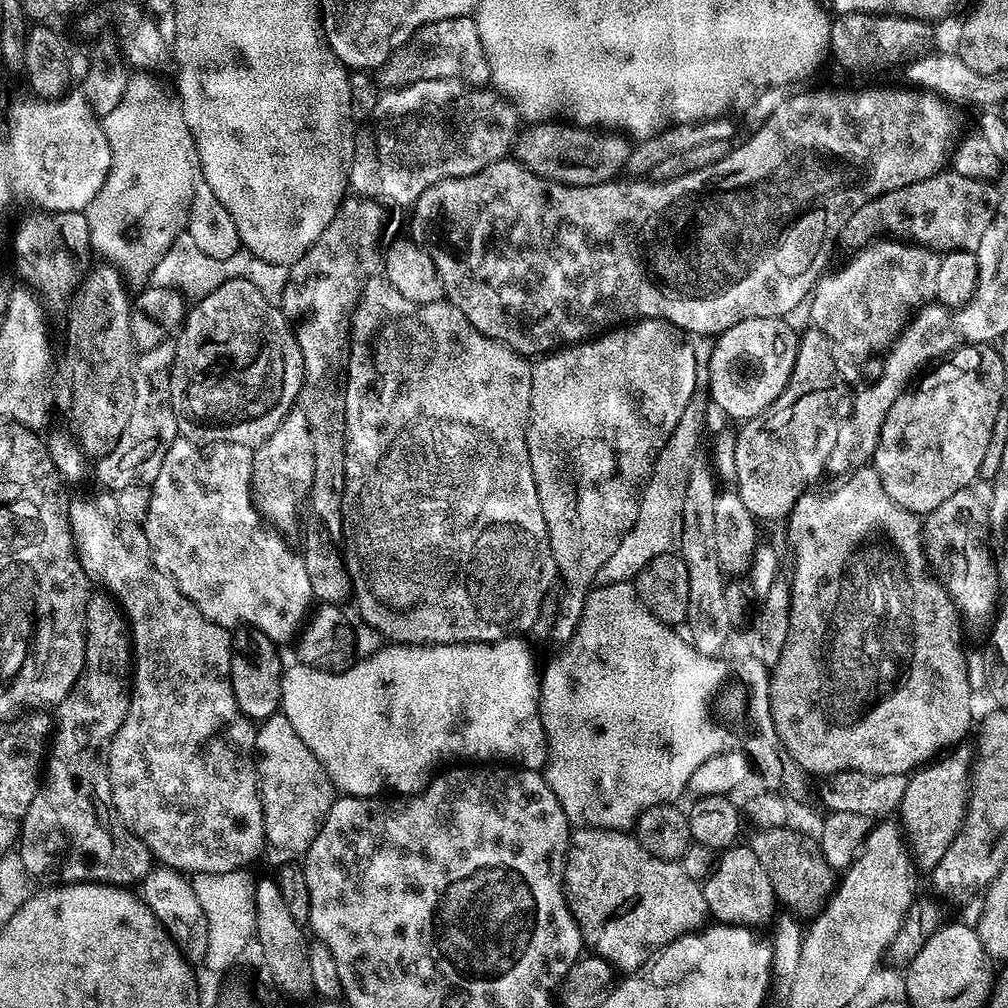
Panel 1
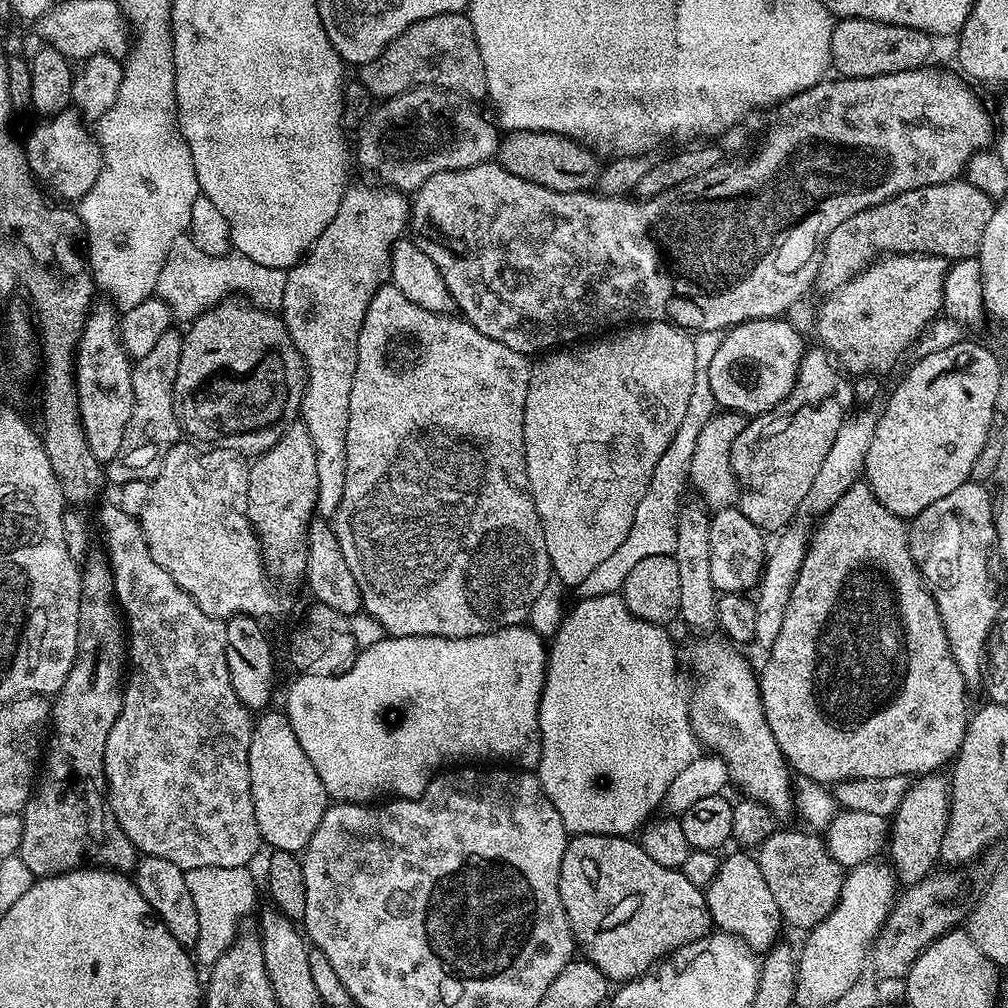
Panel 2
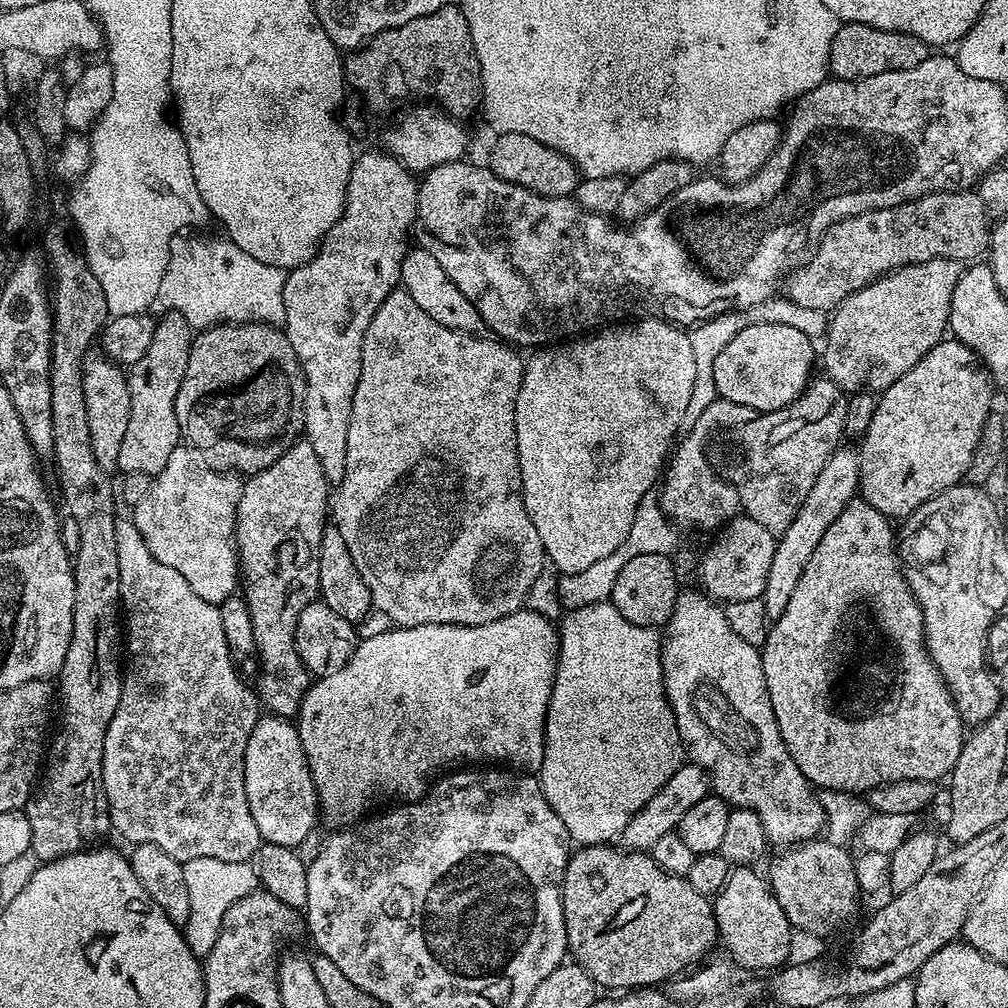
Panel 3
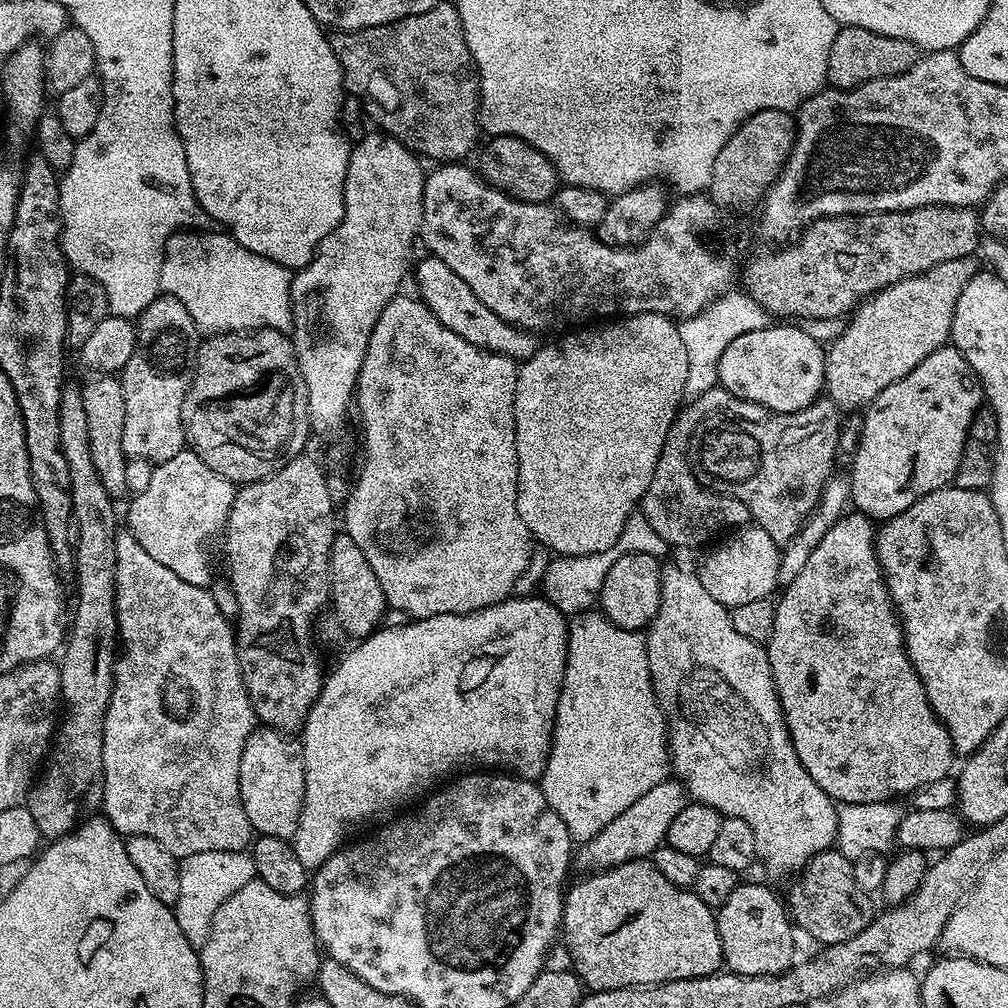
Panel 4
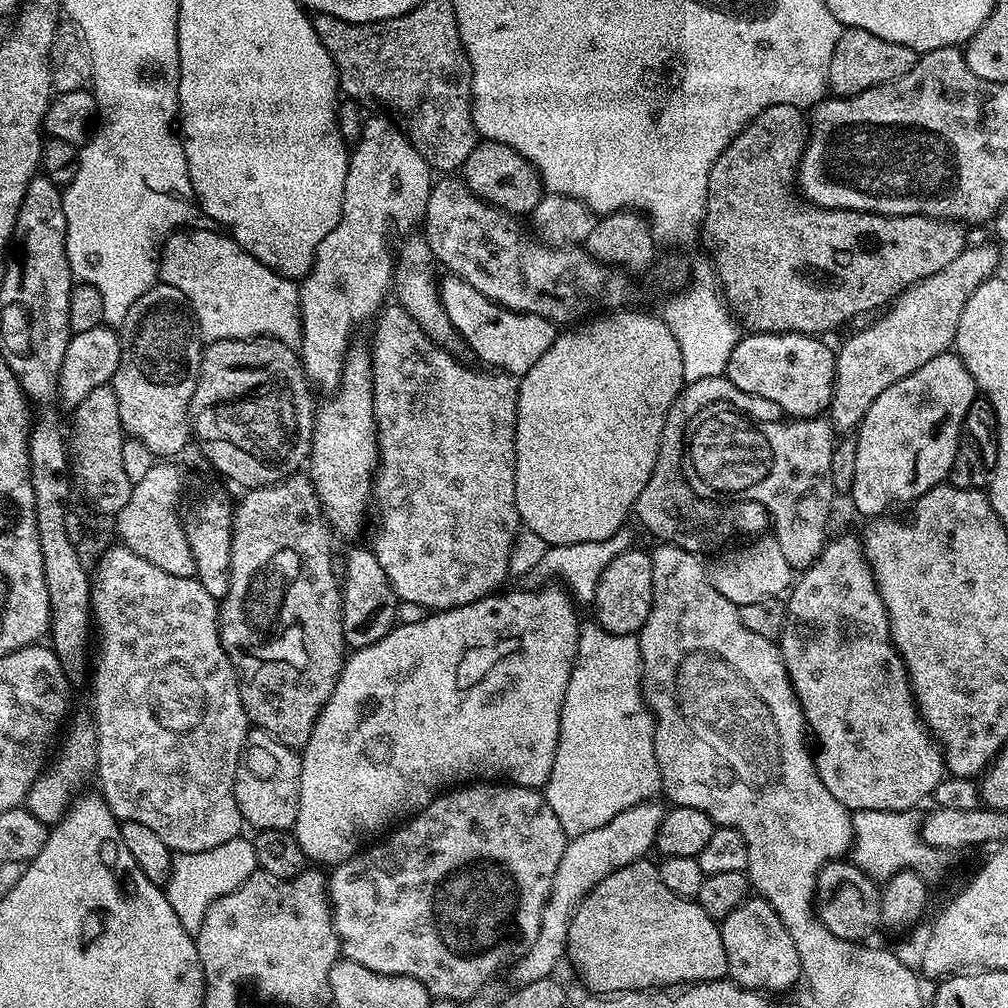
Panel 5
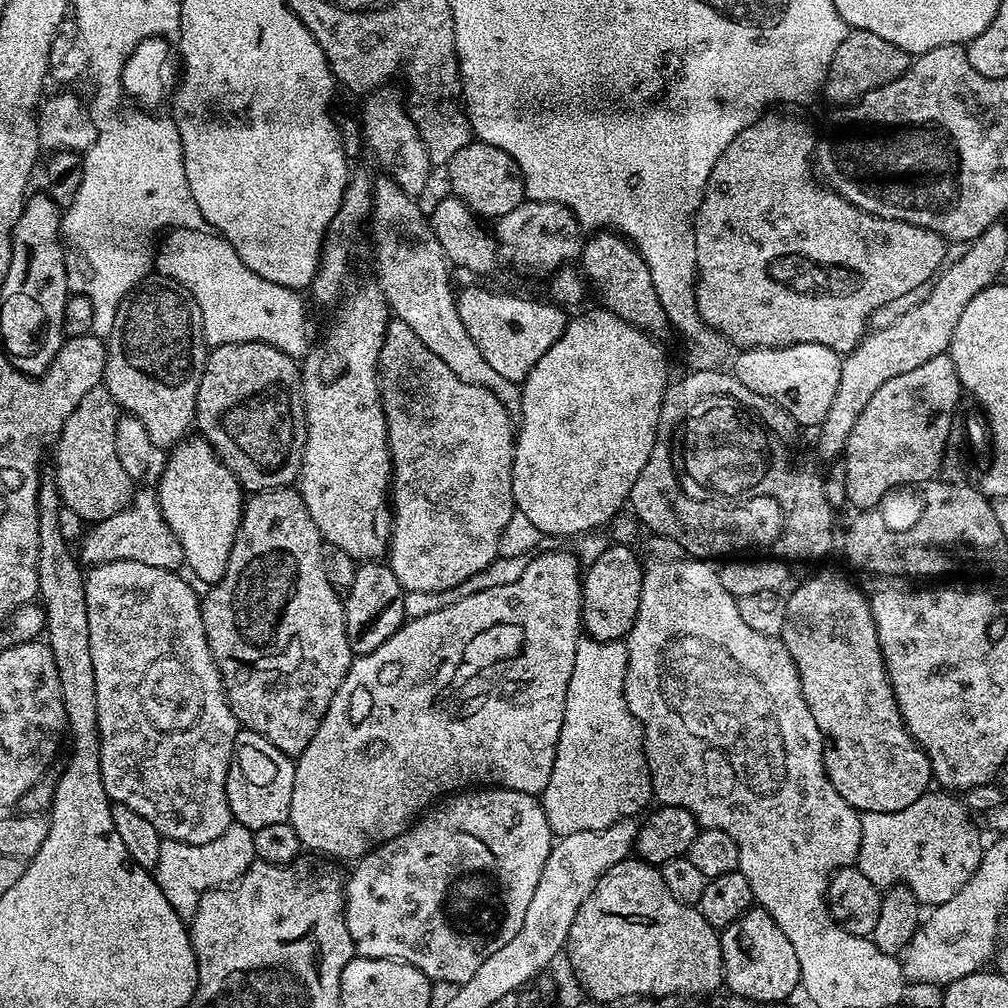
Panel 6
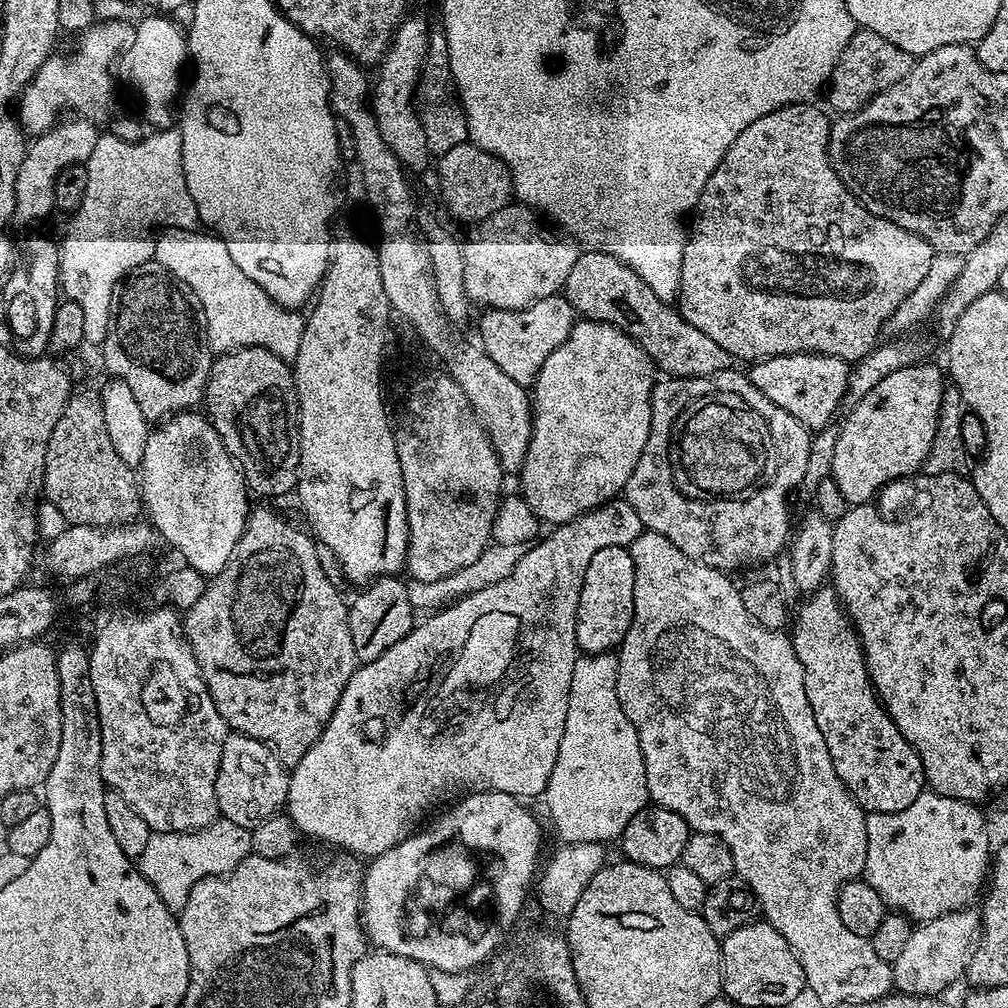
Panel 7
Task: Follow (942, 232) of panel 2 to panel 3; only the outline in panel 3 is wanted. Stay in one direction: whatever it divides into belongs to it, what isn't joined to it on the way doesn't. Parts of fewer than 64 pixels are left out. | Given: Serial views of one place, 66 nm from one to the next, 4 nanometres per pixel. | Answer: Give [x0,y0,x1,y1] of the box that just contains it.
[787,190,990,313]

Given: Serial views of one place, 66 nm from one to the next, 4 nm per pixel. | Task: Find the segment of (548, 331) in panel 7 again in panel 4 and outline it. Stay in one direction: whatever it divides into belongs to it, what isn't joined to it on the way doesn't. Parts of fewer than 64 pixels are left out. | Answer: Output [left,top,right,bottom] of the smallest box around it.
[414,254,537,362]

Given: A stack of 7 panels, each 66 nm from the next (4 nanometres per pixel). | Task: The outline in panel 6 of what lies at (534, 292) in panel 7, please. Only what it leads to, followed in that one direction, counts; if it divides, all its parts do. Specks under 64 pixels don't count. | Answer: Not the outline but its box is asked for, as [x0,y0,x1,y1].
[495,198,585,274]

